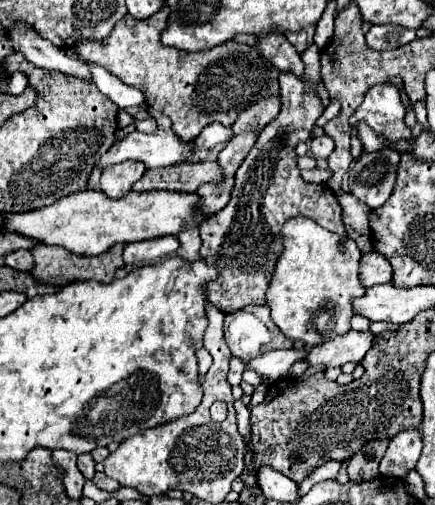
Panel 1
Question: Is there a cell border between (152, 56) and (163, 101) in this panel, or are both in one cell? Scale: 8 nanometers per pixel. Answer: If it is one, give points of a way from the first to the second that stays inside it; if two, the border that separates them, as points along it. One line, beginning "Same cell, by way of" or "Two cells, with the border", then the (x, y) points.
Same cell, by way of (151, 78)

